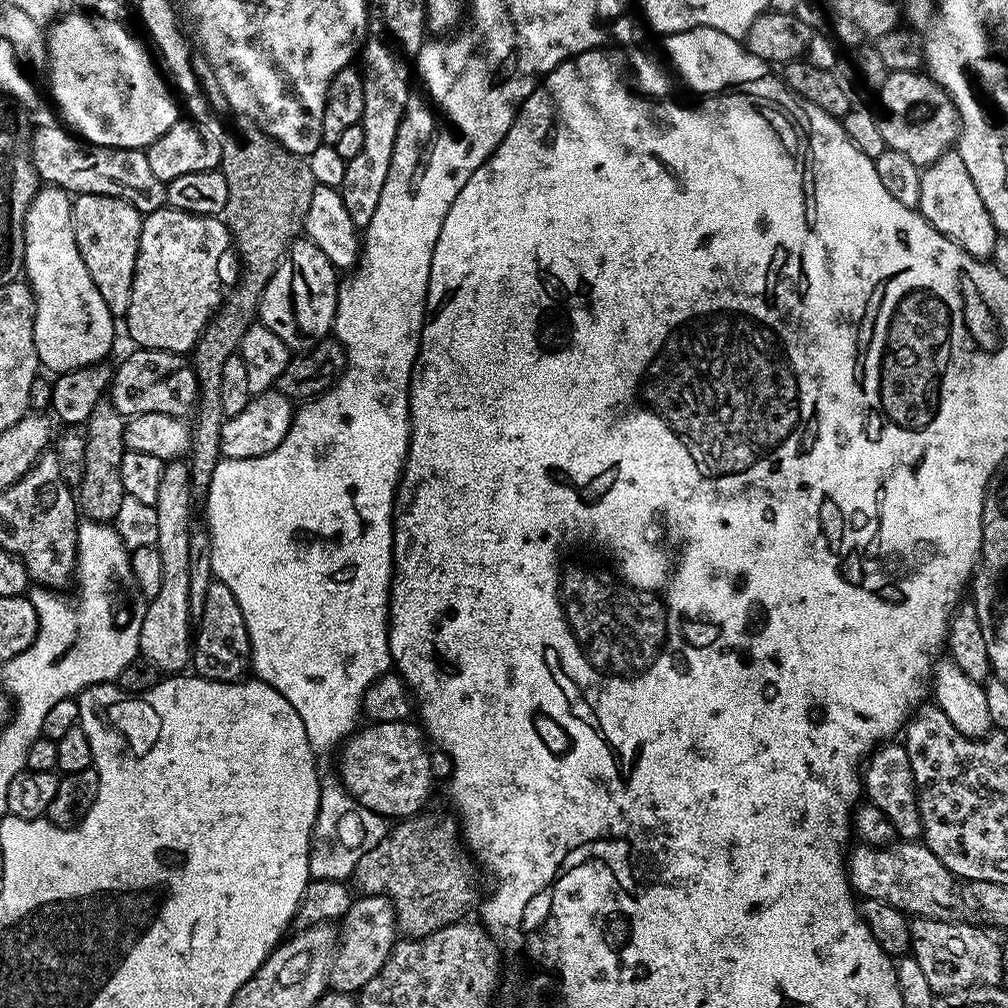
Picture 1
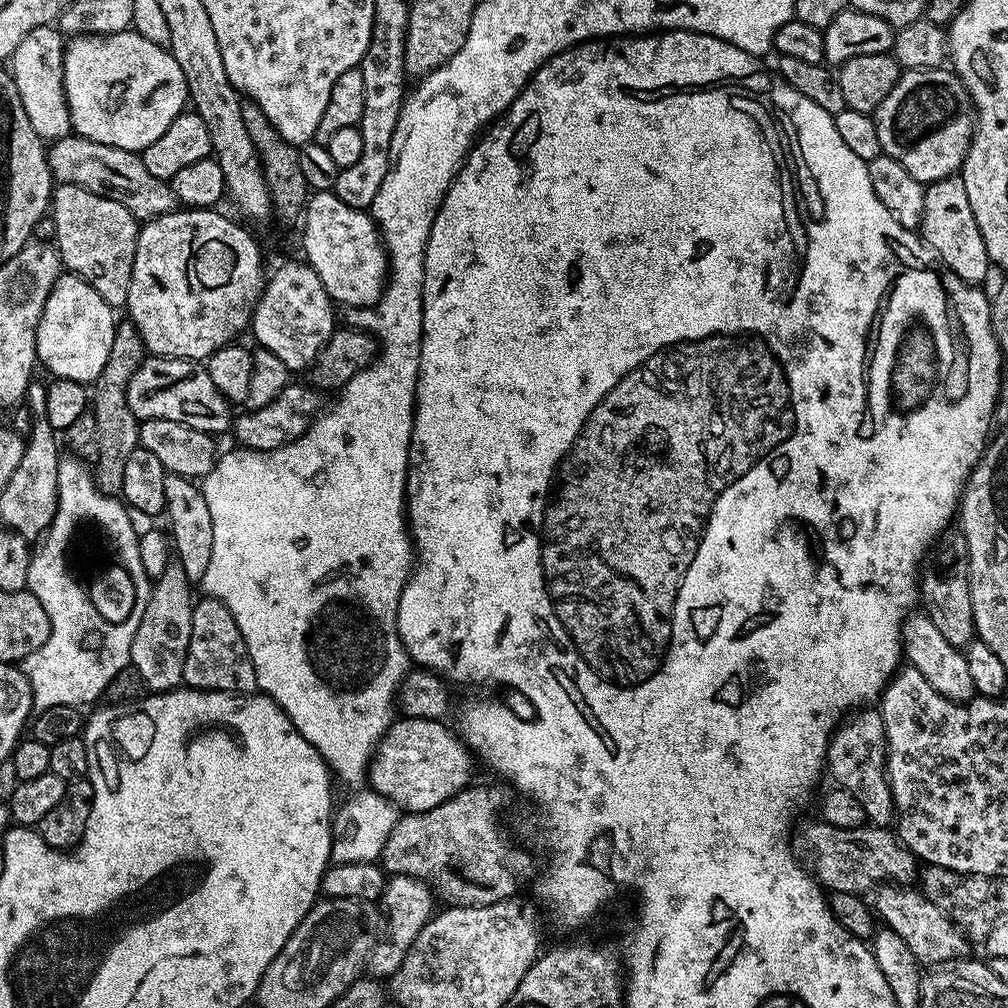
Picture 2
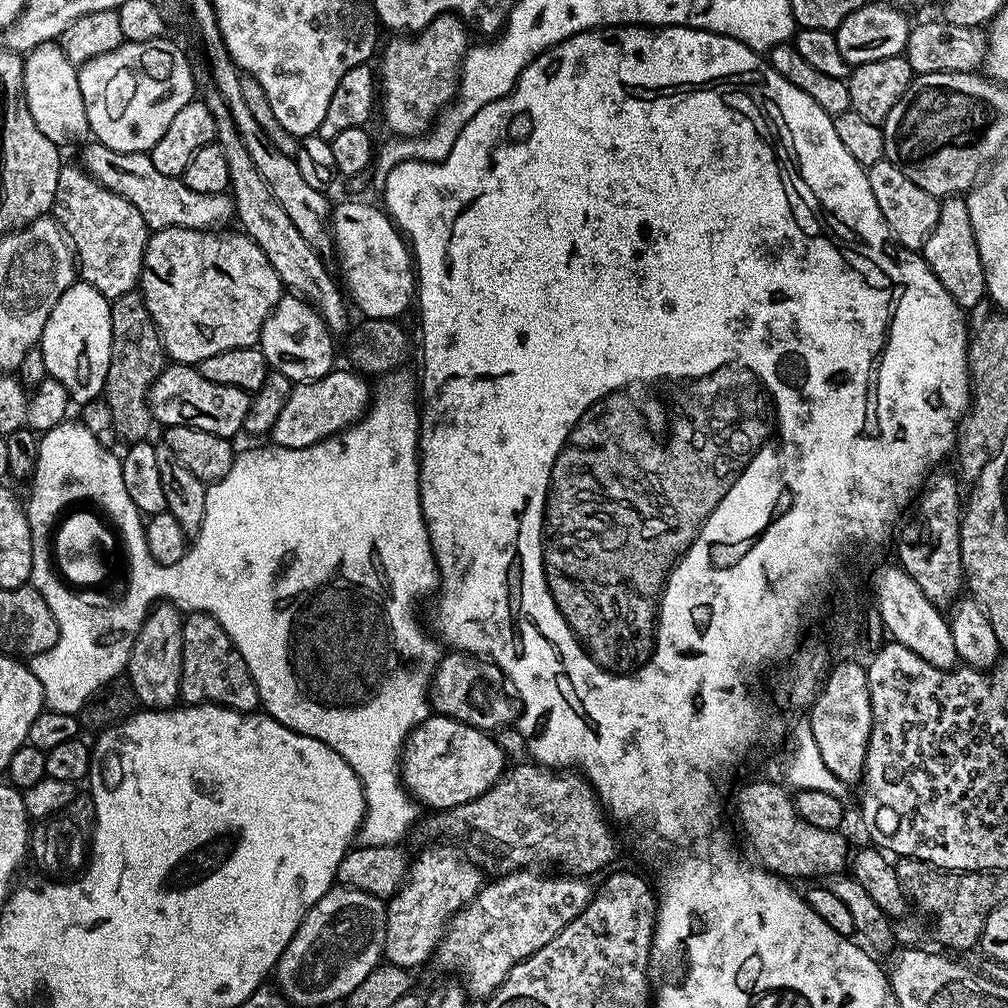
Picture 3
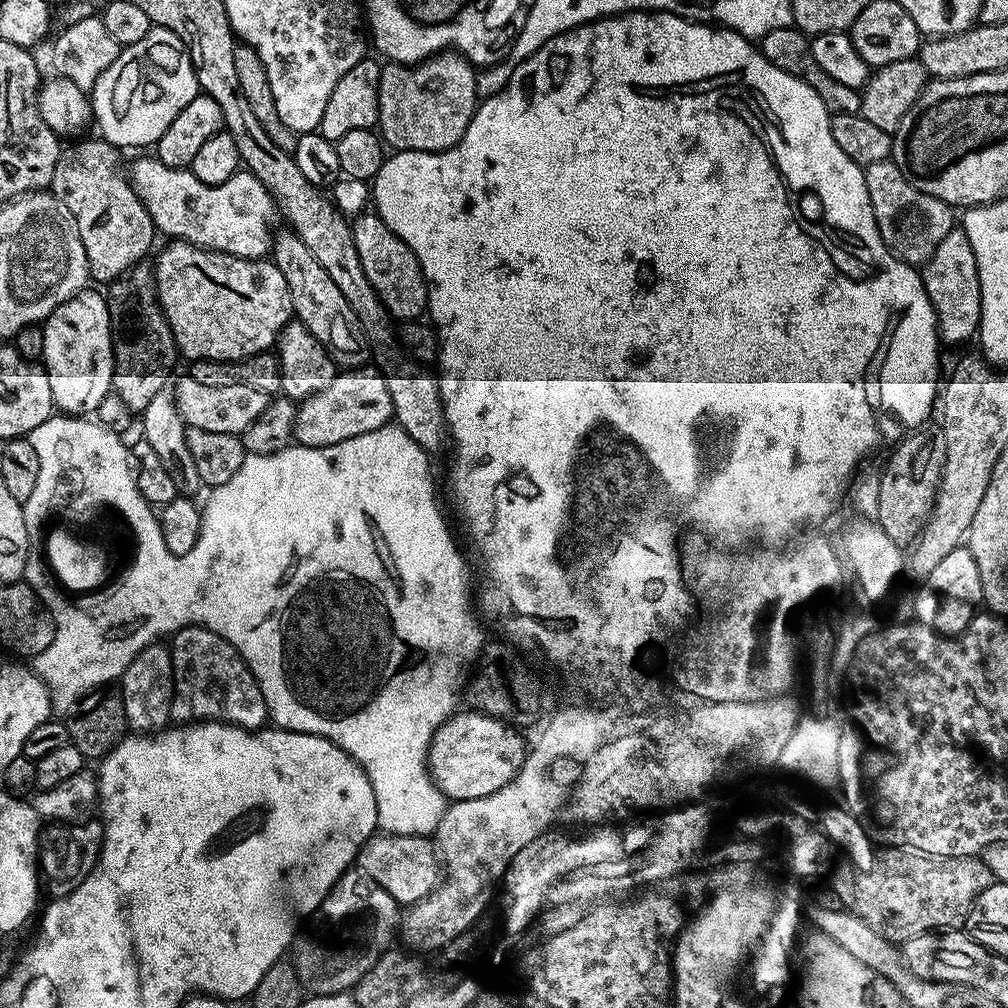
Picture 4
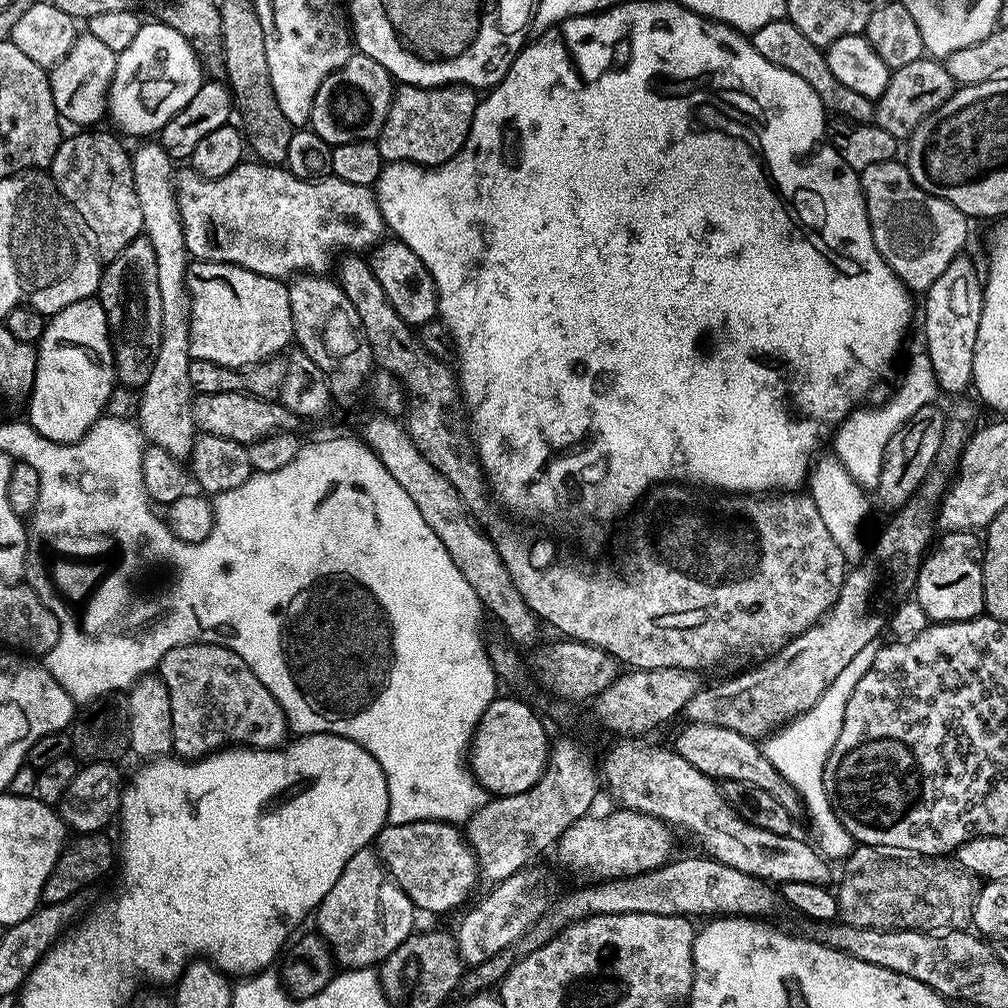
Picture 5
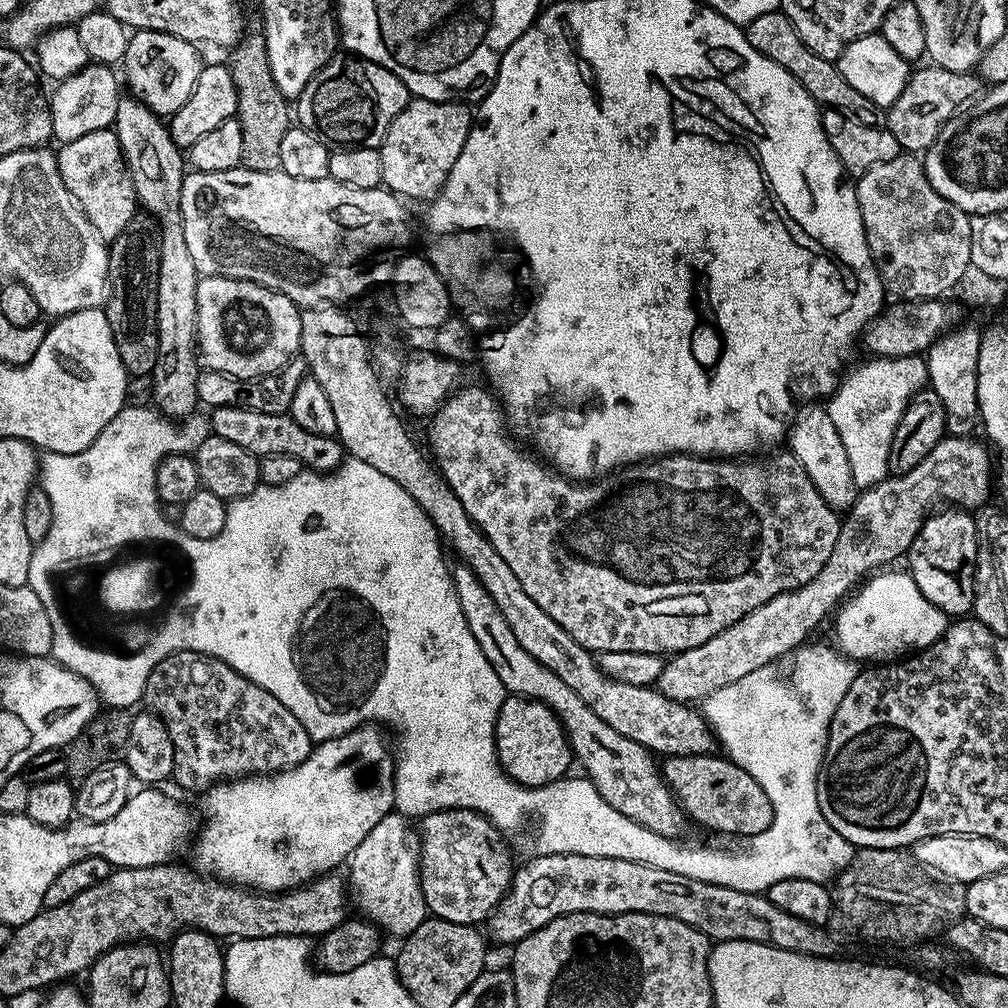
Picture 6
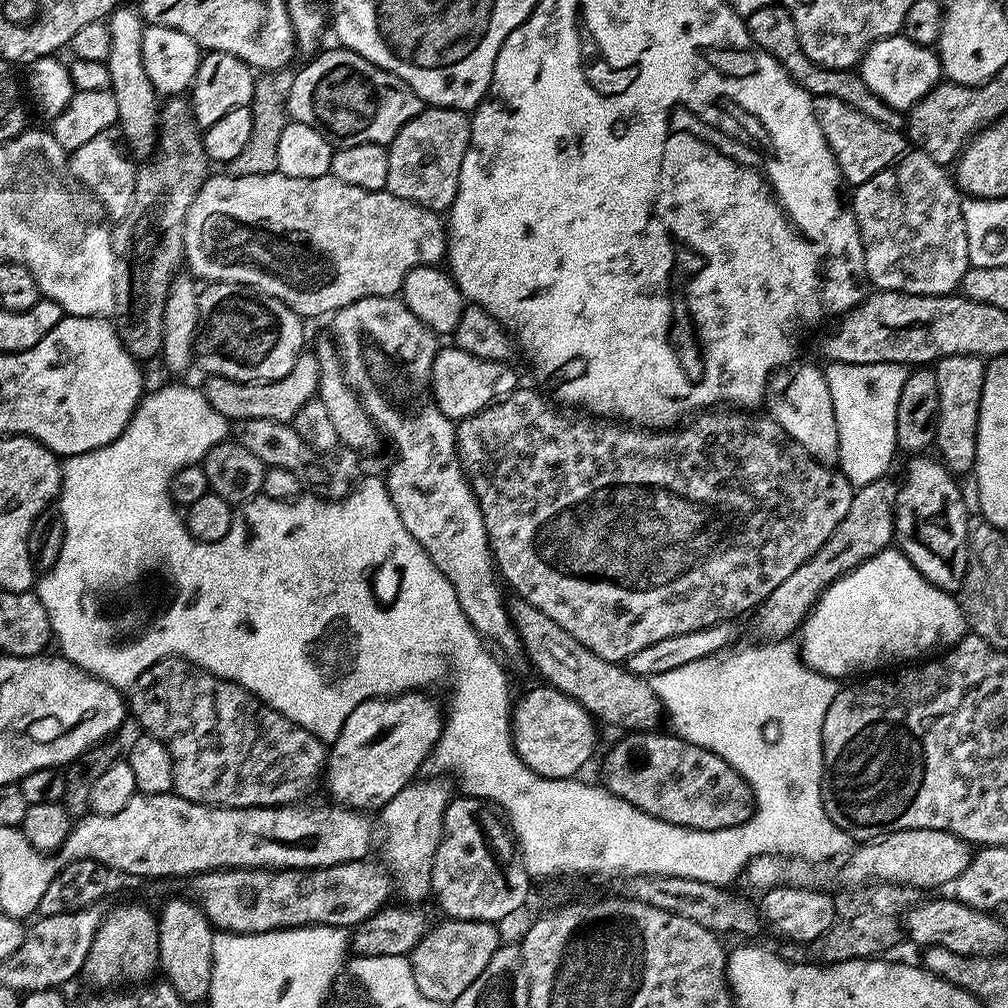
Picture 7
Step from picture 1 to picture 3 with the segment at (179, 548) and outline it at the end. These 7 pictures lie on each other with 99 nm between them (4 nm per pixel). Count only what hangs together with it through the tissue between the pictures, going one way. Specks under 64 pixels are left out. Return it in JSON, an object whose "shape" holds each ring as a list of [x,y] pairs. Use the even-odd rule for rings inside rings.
{"shape":[[[171,602],[157,603],[142,622],[128,659],[126,679],[145,709],[167,710],[180,700],[183,625],[184,616]]]}

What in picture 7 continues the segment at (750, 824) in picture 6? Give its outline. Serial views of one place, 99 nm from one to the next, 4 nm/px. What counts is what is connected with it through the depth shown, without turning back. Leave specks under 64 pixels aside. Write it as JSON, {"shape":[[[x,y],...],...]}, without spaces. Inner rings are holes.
{"shape":[[[629,731],[627,734],[621,735],[624,737],[605,754],[604,765],[600,768],[601,778],[599,777],[599,779],[602,781],[604,789],[610,794],[630,802],[630,806],[634,806],[654,818],[677,824],[683,828],[722,830],[730,826],[745,824],[752,816],[754,807],[752,787],[746,781],[737,779],[735,781],[736,796],[732,796],[731,786],[724,784],[726,765],[722,758],[718,758],[718,754],[714,754],[702,746],[694,746],[694,742],[686,742],[671,731],[660,731]]]}

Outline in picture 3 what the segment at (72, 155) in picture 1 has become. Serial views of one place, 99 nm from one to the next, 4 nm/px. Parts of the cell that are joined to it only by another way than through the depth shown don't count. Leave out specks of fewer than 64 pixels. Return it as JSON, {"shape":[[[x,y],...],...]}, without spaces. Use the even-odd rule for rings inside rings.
{"shape":[[[99,142],[83,145],[82,168],[108,191],[121,195],[142,214],[149,229],[193,228],[199,232],[220,230],[234,220],[234,205],[231,195],[198,194],[190,190],[178,176],[167,176],[154,167],[151,155],[146,152],[119,152]]]}

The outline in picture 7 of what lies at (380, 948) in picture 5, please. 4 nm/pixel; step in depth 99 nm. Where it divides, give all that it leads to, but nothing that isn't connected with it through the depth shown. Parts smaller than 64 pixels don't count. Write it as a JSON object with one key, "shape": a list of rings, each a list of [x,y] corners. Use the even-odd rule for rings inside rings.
{"shape":[[[436,778],[440,780],[423,780],[417,779],[415,782],[406,785],[401,792],[394,794],[394,798],[390,798],[390,802],[379,809],[378,816],[384,823],[384,857],[382,863],[388,869],[393,881],[395,891],[400,892],[401,901],[407,902],[409,905],[416,906],[420,900],[429,899],[432,892],[432,871],[434,870],[434,858],[436,851],[440,845],[440,839],[444,833],[444,815],[446,814],[446,806],[454,799],[454,788],[447,784],[449,781],[444,778]]]}

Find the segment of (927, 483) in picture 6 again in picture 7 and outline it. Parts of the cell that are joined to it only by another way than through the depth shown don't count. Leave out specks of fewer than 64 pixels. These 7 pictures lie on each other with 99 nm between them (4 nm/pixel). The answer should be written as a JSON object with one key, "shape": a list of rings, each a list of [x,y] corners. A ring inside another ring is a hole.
{"shape":[[[891,479],[875,480],[869,484],[861,484],[853,491],[852,501],[850,502],[850,510],[846,510],[846,518],[842,518],[842,522],[838,522],[838,526],[834,530],[834,534],[830,534],[830,538],[816,553],[809,558],[802,566],[798,566],[798,570],[794,570],[794,574],[790,574],[790,578],[786,578],[786,582],[782,582],[782,586],[778,586],[778,590],[774,590],[766,597],[757,612],[756,628],[760,635],[766,640],[783,640],[791,637],[793,633],[799,629],[808,616],[808,611],[816,604],[816,599],[825,592],[828,587],[833,584],[840,576],[857,568],[864,560],[869,560],[874,554],[878,554],[884,548],[889,547],[893,543],[894,533],[896,530],[896,513],[894,505],[896,502],[897,489],[892,488]]]}

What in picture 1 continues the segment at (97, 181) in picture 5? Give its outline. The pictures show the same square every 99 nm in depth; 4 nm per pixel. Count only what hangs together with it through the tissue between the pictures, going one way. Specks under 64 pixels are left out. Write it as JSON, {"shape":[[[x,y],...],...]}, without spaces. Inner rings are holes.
{"shape":[[[78,194],[73,199],[72,225],[78,252],[114,318],[128,312],[142,224],[143,215],[120,196]]]}

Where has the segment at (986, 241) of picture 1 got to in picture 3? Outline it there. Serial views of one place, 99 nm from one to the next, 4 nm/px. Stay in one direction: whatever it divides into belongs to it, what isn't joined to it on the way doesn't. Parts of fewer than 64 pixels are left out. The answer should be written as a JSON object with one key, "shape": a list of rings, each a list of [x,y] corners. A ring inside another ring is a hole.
{"shape":[[[963,195],[940,200],[938,222],[926,238],[922,255],[930,270],[934,270],[938,282],[946,286],[946,290],[960,309],[976,308],[980,304],[980,299],[985,299],[984,267],[978,254],[978,242],[974,238],[974,226],[970,226],[968,202]]]}

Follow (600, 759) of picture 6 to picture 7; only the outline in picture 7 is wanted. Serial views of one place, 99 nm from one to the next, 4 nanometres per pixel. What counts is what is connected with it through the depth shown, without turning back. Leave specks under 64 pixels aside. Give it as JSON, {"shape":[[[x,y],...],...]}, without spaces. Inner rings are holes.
{"shape":[[[367,296],[358,302],[350,302],[350,306],[339,308],[331,320],[331,335],[334,337],[336,351],[340,353],[344,376],[377,429],[392,443],[392,448],[396,451],[396,461],[388,468],[386,483],[394,502],[394,510],[398,510],[398,518],[402,518],[402,526],[406,526],[406,530],[414,534],[430,562],[434,562],[434,566],[442,570],[450,586],[454,586],[454,594],[458,594],[458,606],[462,606],[462,614],[466,614],[470,626],[474,626],[474,630],[483,638],[490,655],[501,662],[521,659],[520,635],[512,625],[506,600],[504,604],[505,589],[493,561],[492,550],[488,547],[486,522],[456,452],[456,424],[448,420],[442,410],[438,410],[436,399],[432,397],[432,367],[438,351],[436,333],[431,332],[421,320],[414,318],[403,299],[391,296]]]}

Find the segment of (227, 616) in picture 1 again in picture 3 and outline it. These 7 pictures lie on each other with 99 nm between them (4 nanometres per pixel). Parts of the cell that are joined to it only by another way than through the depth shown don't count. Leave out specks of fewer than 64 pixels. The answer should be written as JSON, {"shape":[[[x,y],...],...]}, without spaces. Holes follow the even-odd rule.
{"shape":[[[190,612],[182,626],[182,678],[180,700],[190,704],[220,704],[235,712],[254,712],[261,707],[258,686],[230,634],[210,614]]]}

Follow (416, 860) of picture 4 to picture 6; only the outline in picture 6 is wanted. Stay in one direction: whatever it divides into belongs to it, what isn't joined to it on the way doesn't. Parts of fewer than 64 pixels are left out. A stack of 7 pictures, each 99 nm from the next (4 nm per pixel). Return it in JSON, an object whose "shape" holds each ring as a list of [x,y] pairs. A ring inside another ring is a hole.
{"shape":[[[465,808],[438,810],[419,821],[420,833],[420,885],[426,898],[429,913],[435,919],[459,924],[480,926],[495,912],[502,898],[512,885],[514,863],[508,857],[504,844],[500,841],[501,833],[484,815]]]}

